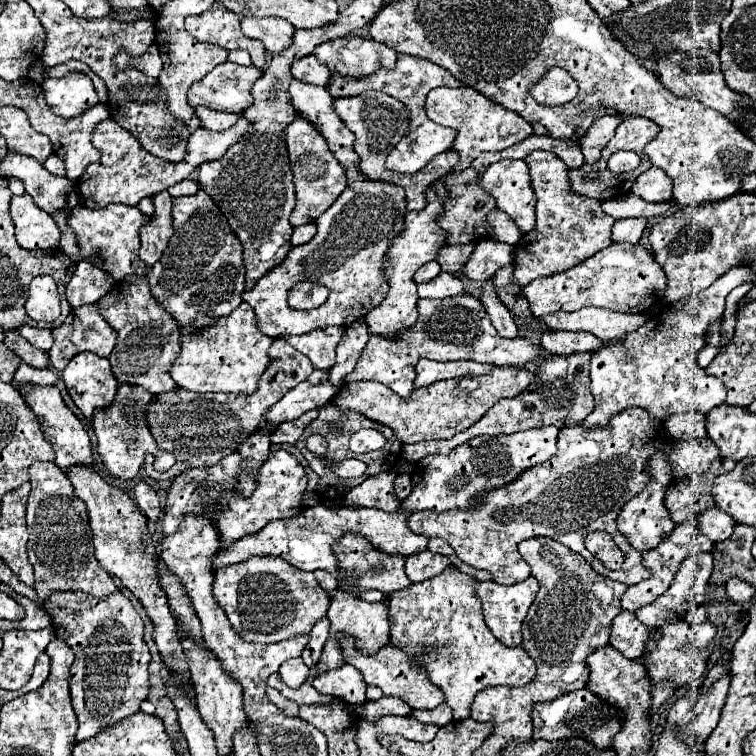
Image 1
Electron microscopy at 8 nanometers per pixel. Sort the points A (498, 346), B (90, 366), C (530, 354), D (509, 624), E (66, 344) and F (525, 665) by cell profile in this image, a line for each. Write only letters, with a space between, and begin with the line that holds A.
A C
B
D
E
F

